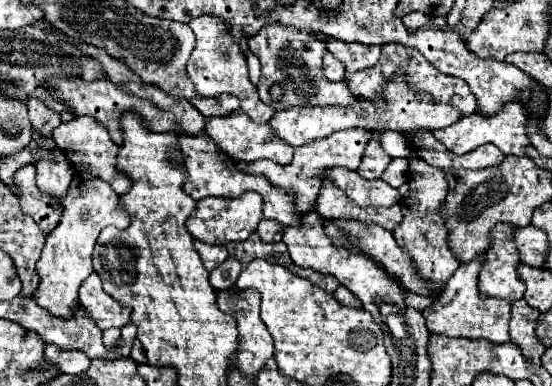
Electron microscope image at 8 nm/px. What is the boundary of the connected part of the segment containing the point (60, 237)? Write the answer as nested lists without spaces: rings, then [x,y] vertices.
[[[78,171],[74,175],[68,193],[62,199],[62,205],[62,219],[58,227],[48,233],[42,257],[36,265],[40,273],[40,285],[32,297],[52,315],[68,319],[76,311],[78,289],[82,281],[92,273],[92,251],[100,231],[108,225],[126,229],[130,225],[130,215],[120,205],[120,197],[112,191],[112,187],[108,187],[108,183],[104,183],[102,179],[88,175],[88,171]]]

